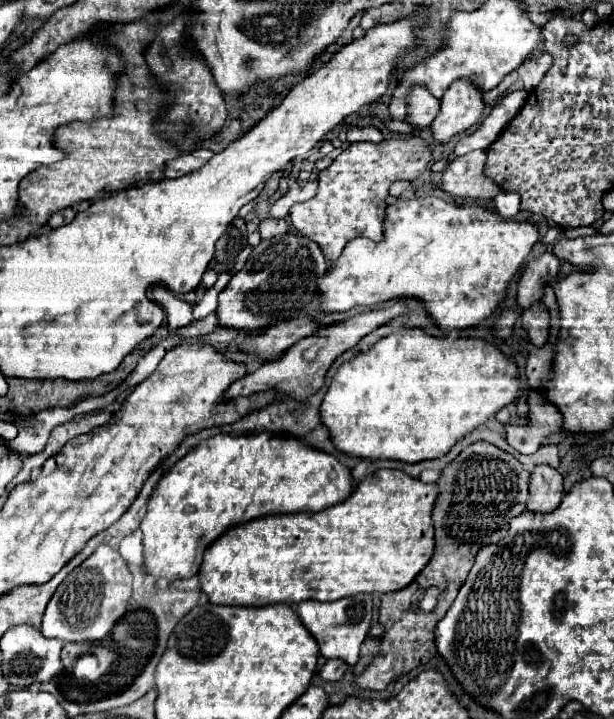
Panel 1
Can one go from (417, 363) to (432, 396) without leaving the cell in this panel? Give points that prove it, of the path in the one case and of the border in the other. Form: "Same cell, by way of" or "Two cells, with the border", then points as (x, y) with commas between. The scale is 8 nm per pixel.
Same cell, by way of (433, 391)

